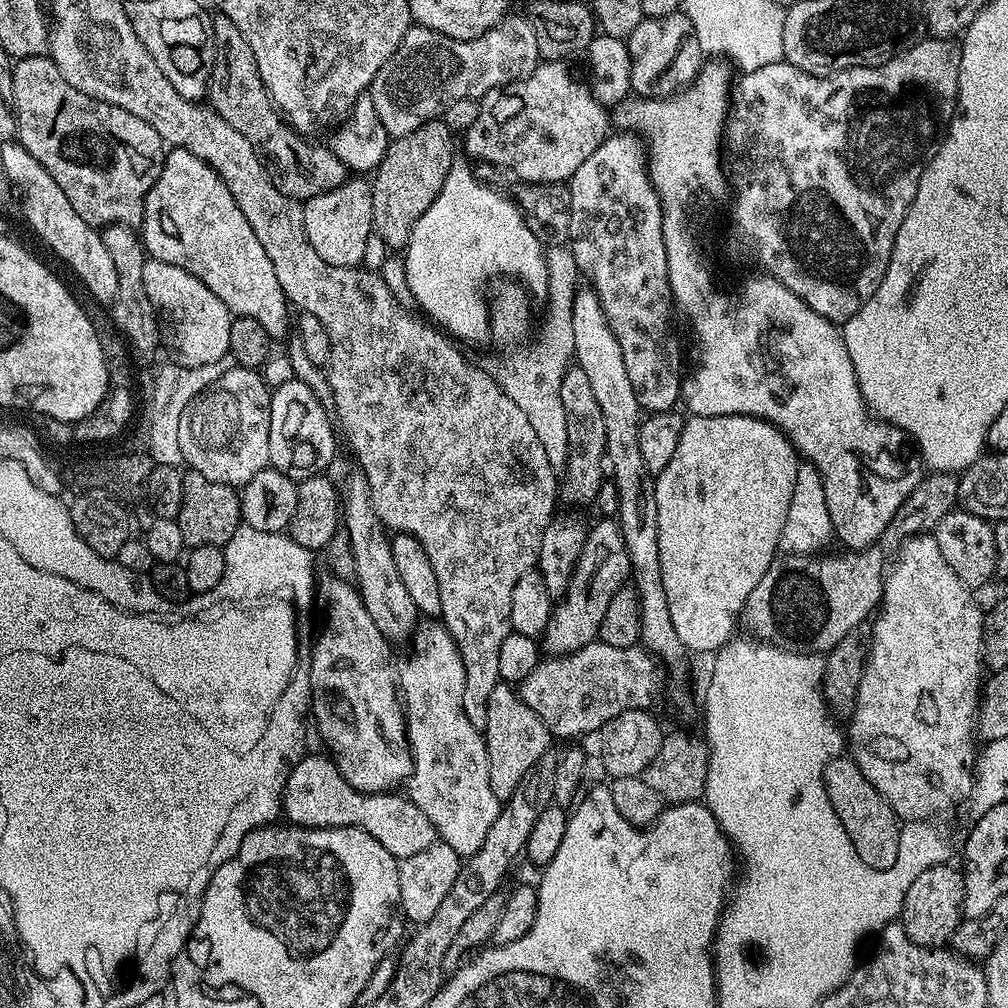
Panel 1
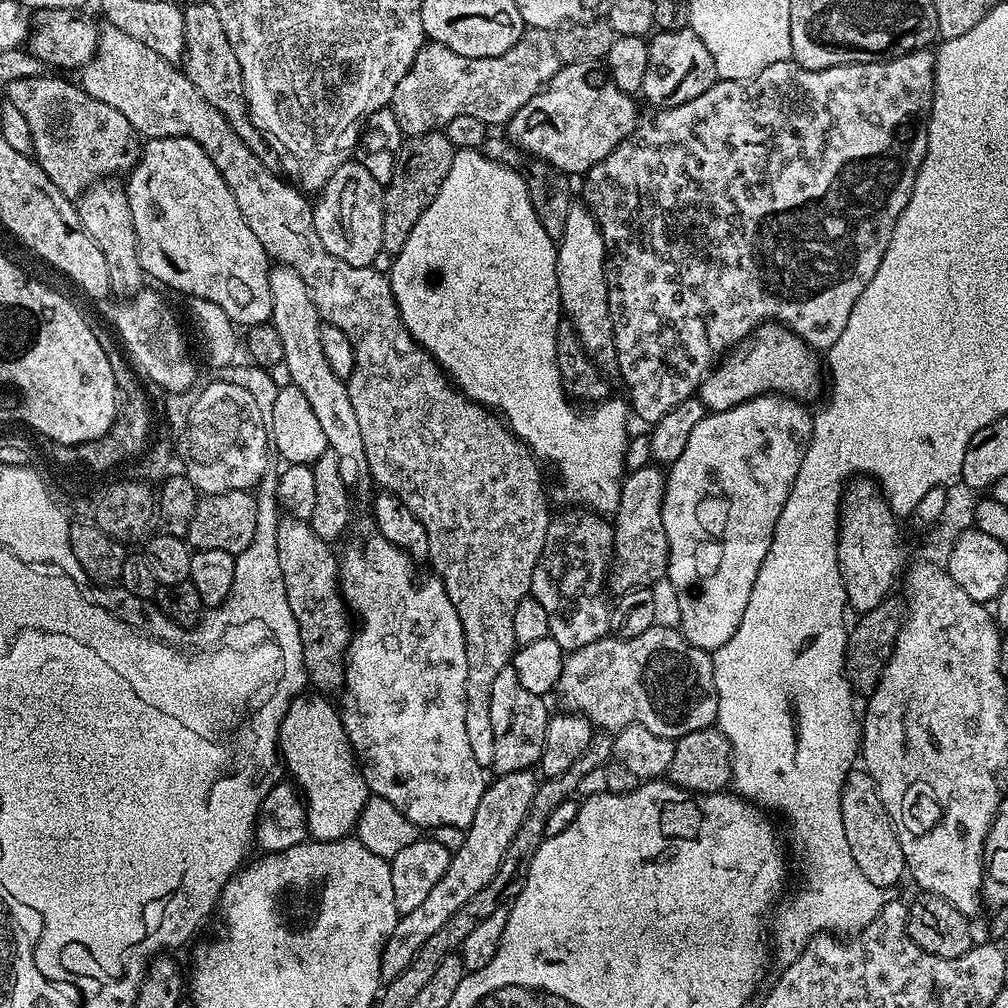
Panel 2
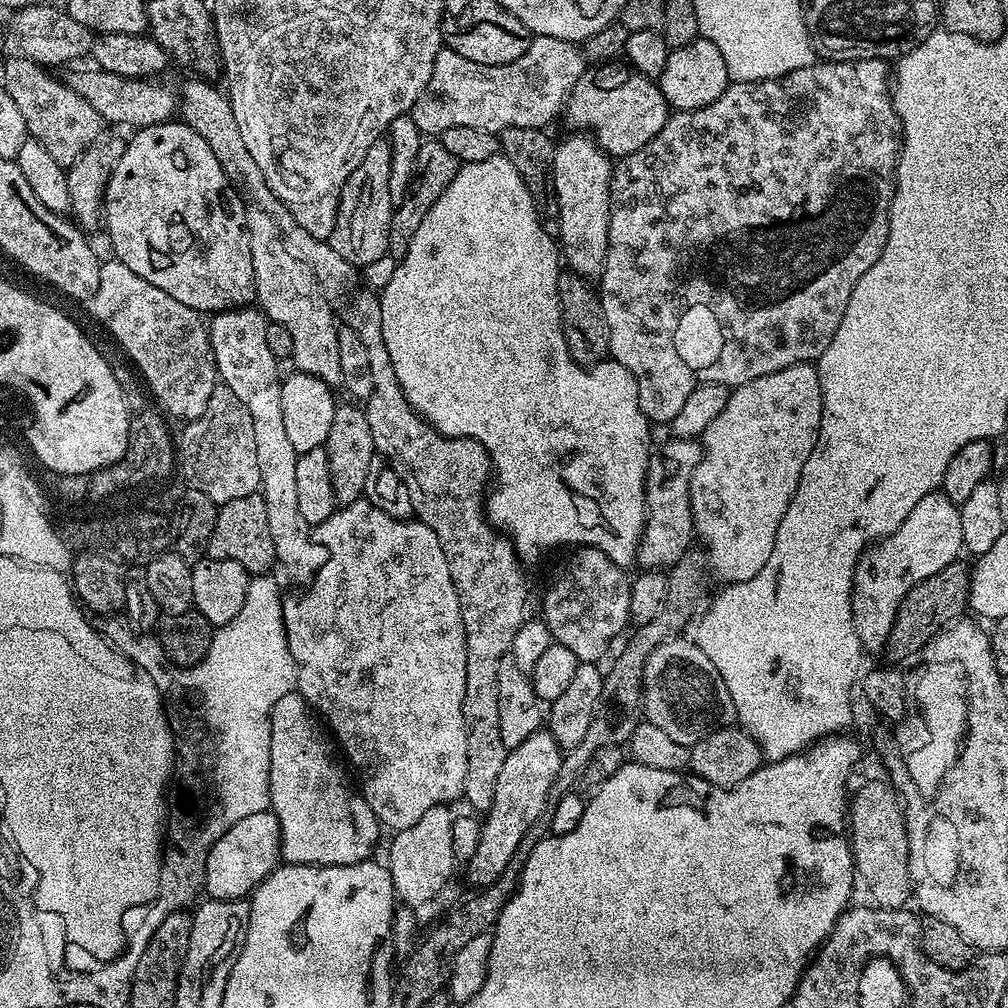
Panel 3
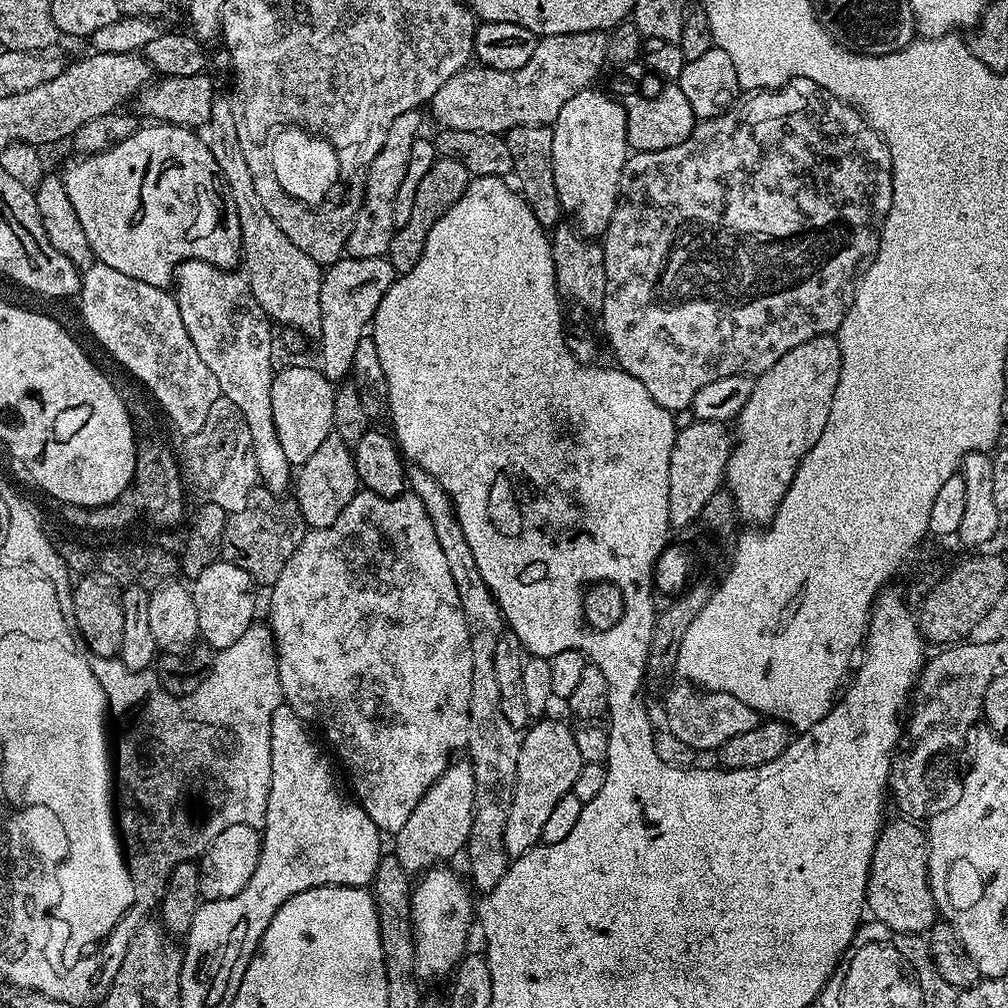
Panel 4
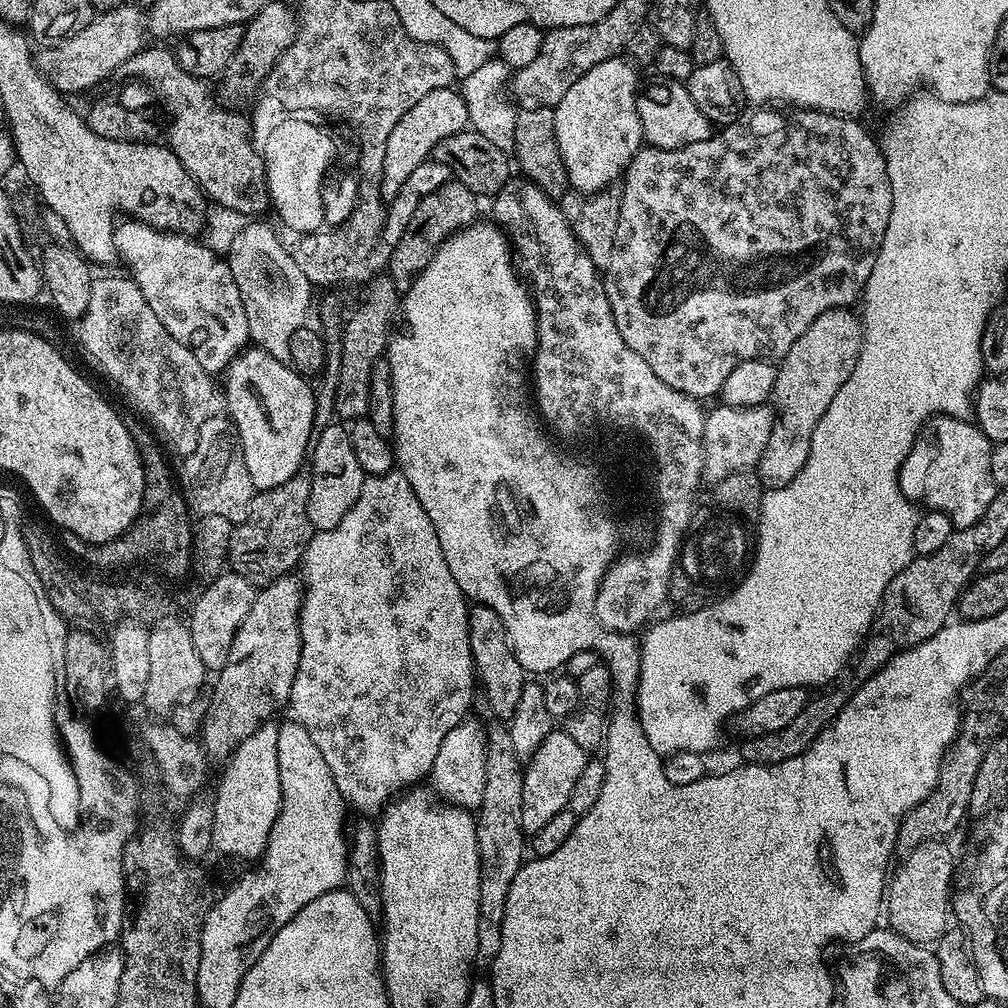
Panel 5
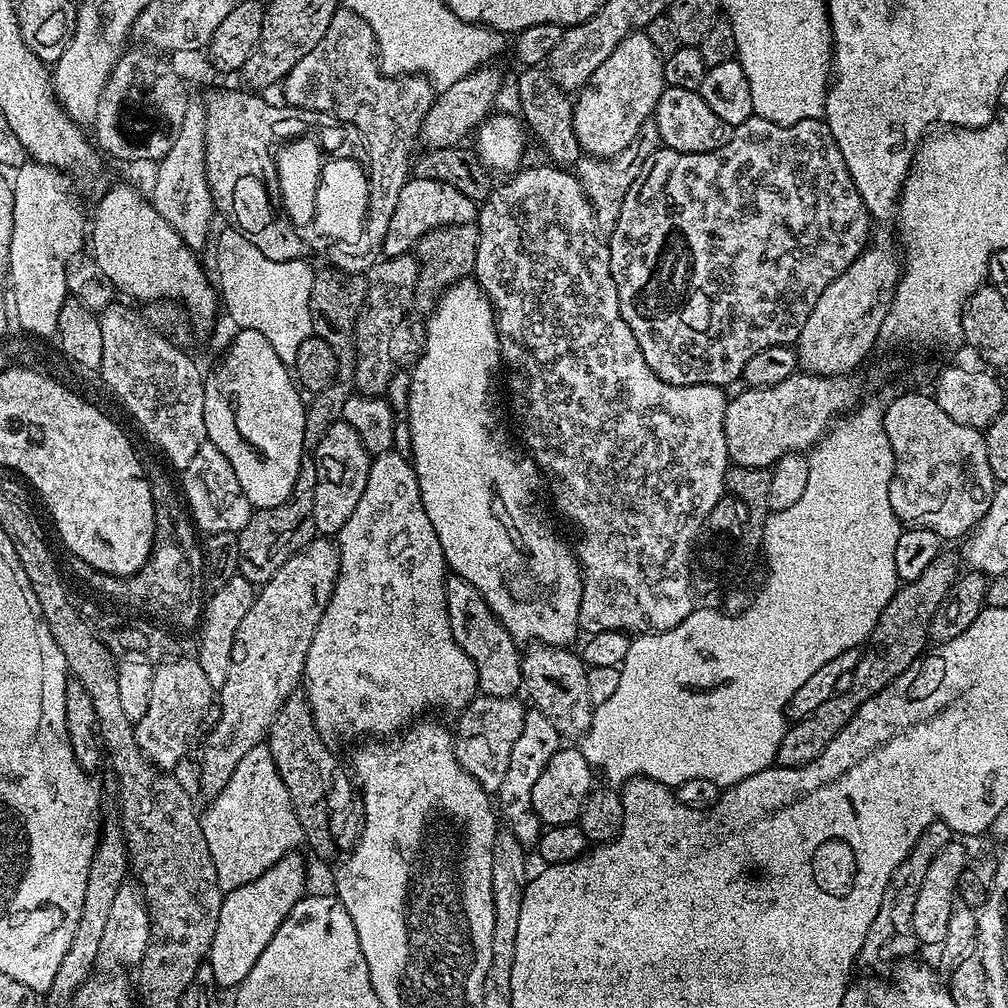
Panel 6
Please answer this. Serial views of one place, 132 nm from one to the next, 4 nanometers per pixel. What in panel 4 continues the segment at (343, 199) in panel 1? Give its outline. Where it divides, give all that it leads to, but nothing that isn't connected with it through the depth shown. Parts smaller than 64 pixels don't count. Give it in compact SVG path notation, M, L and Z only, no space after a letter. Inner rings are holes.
M419 111L398 114L390 130L386 130L386 142L382 142L382 150L378 150L378 154L374 154L374 162L370 162L364 197L356 216L352 219L352 229L348 231L346 252L349 257L374 258L387 253L390 238L398 227L394 222L394 198L398 198L398 186L402 186L402 178L406 178L406 162L410 162L410 146L414 146L414 142L421 135L420 115Z

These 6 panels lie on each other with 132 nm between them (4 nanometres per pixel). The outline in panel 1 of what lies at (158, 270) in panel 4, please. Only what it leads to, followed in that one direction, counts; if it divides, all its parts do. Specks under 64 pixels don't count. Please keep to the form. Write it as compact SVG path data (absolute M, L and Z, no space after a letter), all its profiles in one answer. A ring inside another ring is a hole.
M172 148L165 155L162 174L158 174L158 182L154 182L150 194L146 194L142 239L144 251L151 259L176 264L192 272L226 304L231 313L258 318L273 341L283 341L289 335L290 305L278 282L278 274L274 274L274 262L270 262L262 242L258 242L258 234L250 230L250 222L246 222L246 214L242 214L238 202L234 202L226 182L222 182L222 178L210 165L202 162L202 158L190 154L190 150Z

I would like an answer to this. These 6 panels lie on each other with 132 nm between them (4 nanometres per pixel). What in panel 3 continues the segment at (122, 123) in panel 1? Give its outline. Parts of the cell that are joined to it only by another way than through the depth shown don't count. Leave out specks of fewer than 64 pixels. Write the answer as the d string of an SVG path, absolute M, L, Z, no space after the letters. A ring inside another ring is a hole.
M9 55L7 59L2 87L21 111L27 135L42 142L42 146L50 150L54 162L65 166L74 163L84 153L86 146L90 146L105 131L106 122L98 110L94 110L86 98L74 94L74 90L70 90L63 79L56 77L55 80L45 65L36 64L24 56Z

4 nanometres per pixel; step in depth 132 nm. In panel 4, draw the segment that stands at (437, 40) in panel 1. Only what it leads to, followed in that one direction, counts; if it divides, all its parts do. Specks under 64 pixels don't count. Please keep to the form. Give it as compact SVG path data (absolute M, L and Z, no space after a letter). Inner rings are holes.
M603 32L546 36L537 39L530 62L518 70L503 72L469 66L454 74L454 78L434 94L430 109L436 115L437 125L454 130L506 134L511 128L527 124L551 126L556 123L558 110L562 110L574 94L593 87L592 79L606 68L607 58L608 38Z

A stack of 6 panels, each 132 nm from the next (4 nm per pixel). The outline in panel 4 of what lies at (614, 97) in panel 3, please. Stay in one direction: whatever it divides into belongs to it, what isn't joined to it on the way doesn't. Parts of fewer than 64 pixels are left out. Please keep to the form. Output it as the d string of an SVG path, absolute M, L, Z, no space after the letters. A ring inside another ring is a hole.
M641 71L641 76L632 76L627 80L620 76L613 82L610 92L626 110L628 127L628 147L632 152L657 152L678 142L686 142L696 129L698 117L690 110L690 101L682 94L679 83L675 80L663 80L651 72Z

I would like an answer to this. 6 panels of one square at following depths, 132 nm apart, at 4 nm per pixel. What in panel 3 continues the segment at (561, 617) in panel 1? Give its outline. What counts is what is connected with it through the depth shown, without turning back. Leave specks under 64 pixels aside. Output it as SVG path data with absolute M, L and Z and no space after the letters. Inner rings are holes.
M670 439L665 445L653 447L648 453L646 478L644 479L644 501L648 507L644 515L644 529L640 535L640 545L636 551L636 564L644 570L667 570L678 563L683 556L689 555L688 548L694 544L692 511L690 510L690 478L700 461L702 444L699 439Z

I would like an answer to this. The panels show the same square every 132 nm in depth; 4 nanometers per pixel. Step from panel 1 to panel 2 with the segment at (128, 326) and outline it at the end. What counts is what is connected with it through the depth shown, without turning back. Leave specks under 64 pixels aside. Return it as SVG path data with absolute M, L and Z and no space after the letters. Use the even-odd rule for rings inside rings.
M101 178L80 195L75 206L86 234L94 238L94 246L98 246L98 250L102 250L102 258L106 258L111 293L120 296L118 298L138 295L145 287L146 277L142 262L138 258L138 234L134 230L134 218L130 214L125 185L116 178Z

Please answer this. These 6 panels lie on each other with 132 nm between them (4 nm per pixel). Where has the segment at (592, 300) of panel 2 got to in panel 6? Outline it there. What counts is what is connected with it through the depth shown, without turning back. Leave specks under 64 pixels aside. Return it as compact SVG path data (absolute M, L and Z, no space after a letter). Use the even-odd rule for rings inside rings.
M632 31L629 36L622 38L622 42L618 42L614 54L610 54L610 58L606 58L606 62L602 62L602 66L598 66L594 74L590 74L587 84L579 89L575 97L572 106L572 129L581 149L589 156L613 156L618 154L618 150L626 150L640 127L655 113L656 103L665 87L664 61L660 53L654 50L654 42L650 42L647 31Z

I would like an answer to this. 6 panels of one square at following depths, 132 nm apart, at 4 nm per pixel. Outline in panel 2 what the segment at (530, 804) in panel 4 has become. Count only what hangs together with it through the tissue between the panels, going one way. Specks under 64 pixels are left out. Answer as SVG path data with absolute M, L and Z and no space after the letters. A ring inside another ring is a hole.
M527 770L524 772L515 772L505 776L497 775L496 781L489 783L482 794L482 802L478 802L478 810L474 814L474 822L464 833L462 846L456 852L452 853L452 860L446 866L446 874L438 878L438 883L434 885L434 890L424 899L415 910L403 913L397 919L394 926L394 934L386 942L386 946L380 955L380 979L387 982L398 978L410 962L426 946L426 941L466 906L478 890L482 890L492 881L494 874L502 866L506 858L506 846L510 846L510 838L518 834L518 826L528 813L530 802L534 802L538 776L535 771Z

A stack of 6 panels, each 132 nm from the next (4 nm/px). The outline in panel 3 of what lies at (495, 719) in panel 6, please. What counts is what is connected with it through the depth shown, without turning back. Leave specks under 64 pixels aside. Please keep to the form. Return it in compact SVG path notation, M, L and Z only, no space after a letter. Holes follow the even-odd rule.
M442 804L434 806L426 810L426 814L422 814L422 818L414 822L414 826L391 837L393 840L388 848L386 867L392 875L396 898L401 905L420 910L423 904L430 903L447 886L448 879L452 876L452 868L457 867L451 830L454 819L452 810Z

